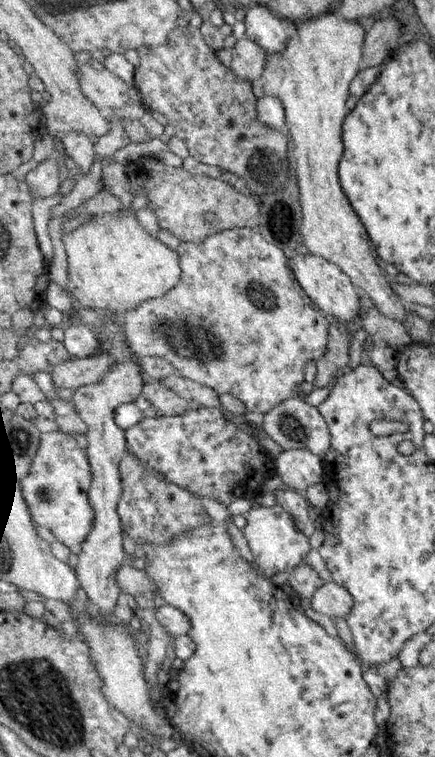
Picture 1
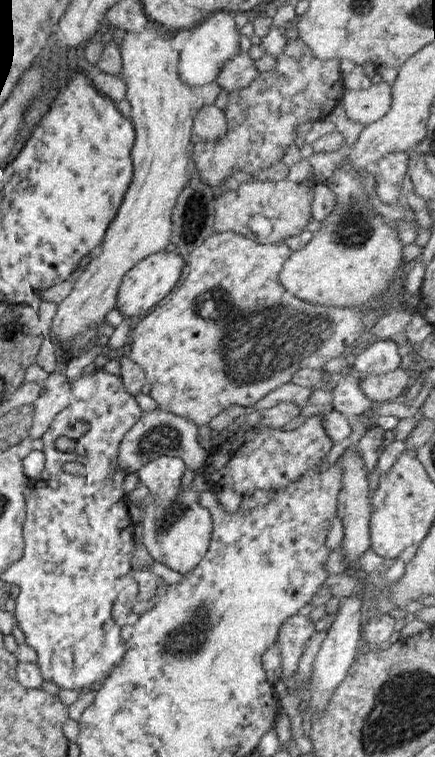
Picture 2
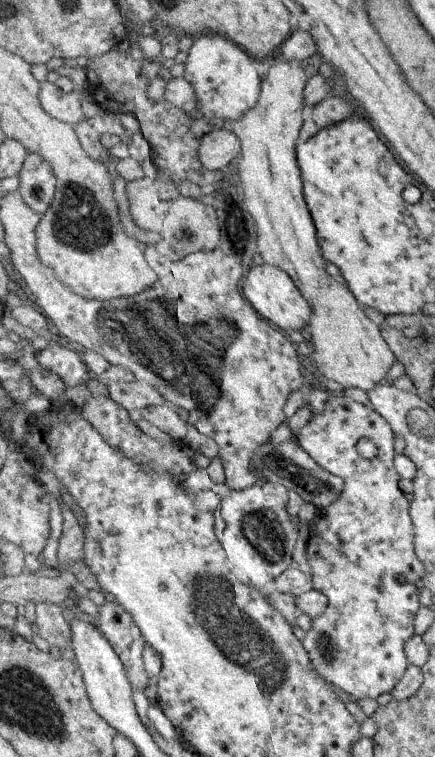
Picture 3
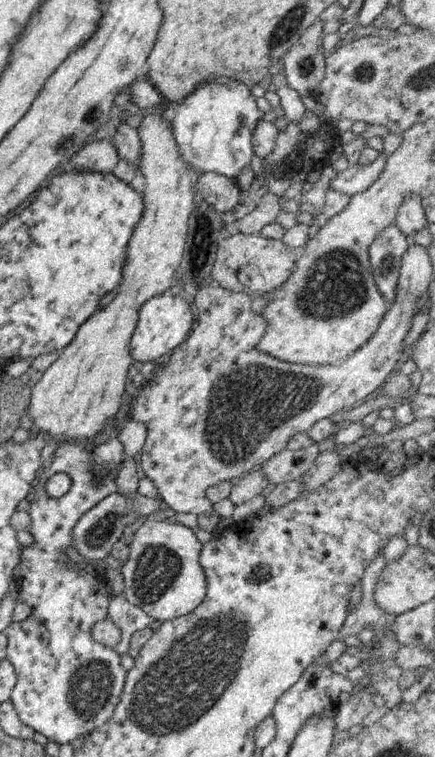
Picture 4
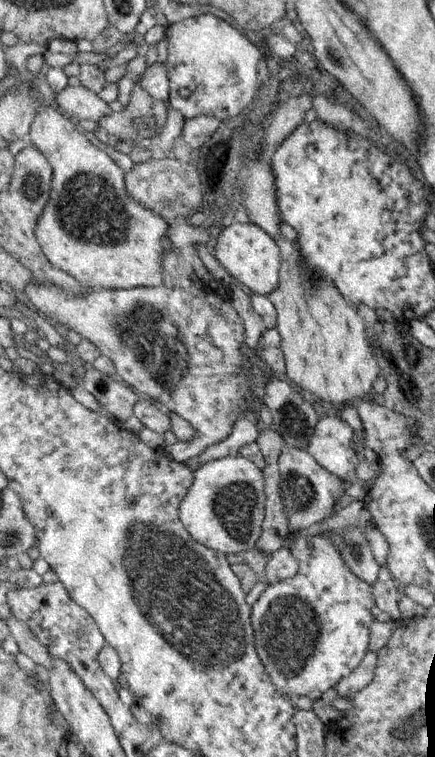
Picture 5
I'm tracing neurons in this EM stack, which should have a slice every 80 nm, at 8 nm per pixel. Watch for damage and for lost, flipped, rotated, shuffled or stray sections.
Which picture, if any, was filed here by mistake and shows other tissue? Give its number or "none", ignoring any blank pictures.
none

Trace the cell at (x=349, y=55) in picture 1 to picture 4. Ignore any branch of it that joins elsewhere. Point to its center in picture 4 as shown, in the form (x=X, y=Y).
(x=77, y=394)

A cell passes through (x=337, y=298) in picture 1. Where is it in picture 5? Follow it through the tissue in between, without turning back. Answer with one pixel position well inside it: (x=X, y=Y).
(x=249, y=254)

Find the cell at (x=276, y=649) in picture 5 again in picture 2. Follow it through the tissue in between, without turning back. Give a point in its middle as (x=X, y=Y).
(x=80, y=554)

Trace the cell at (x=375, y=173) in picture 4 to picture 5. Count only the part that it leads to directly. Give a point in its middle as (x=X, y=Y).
(x=78, y=103)

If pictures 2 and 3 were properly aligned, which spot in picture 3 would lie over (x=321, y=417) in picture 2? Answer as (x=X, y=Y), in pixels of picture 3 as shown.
(x=107, y=414)

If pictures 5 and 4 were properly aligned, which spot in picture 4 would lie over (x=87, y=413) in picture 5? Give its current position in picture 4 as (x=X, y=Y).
(x=310, y=489)

